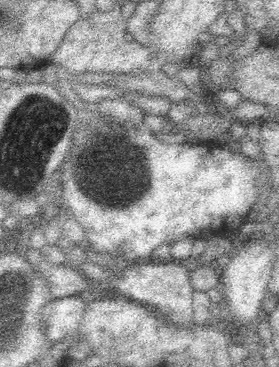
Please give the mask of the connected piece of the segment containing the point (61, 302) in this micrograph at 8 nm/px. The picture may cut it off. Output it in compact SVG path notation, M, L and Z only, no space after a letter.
M81 296L54 298L53 302L49 302L41 314L47 339L51 342L59 342L73 336L79 328L85 308L87 308L87 302Z

